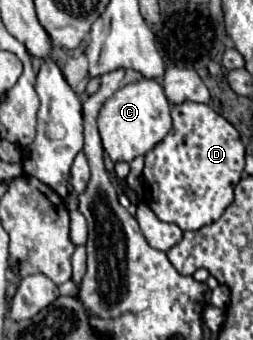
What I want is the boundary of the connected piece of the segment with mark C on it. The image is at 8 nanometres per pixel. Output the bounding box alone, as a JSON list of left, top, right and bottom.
[98,80,172,162]

